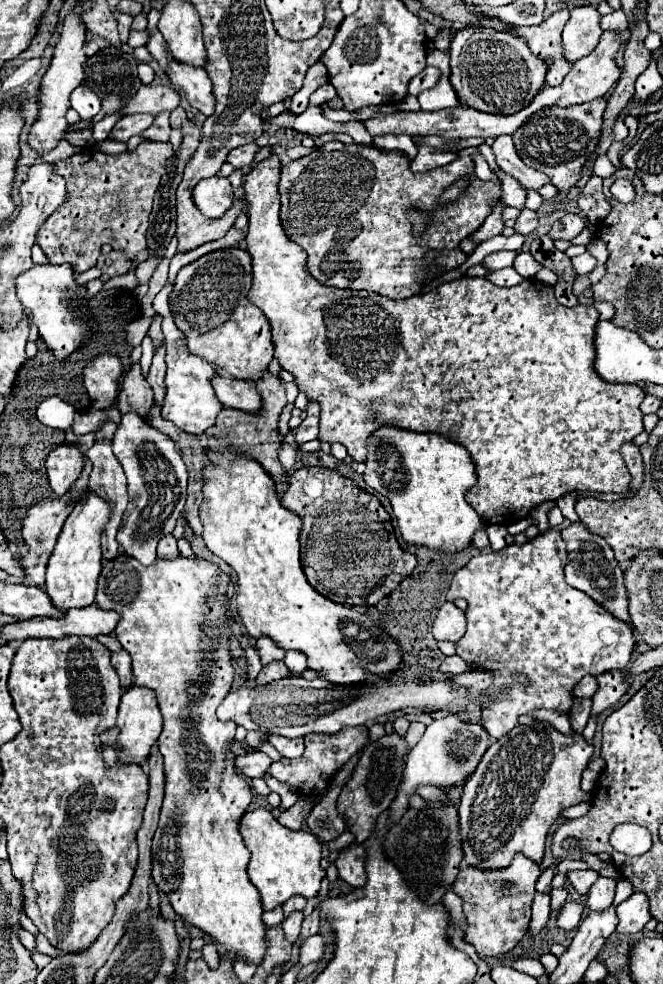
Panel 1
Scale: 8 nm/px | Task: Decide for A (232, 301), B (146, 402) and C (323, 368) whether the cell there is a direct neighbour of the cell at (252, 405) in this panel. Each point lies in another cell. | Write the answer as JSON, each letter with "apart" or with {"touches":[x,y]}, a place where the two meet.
{"A":{"touches":[237,378]},"B":"apart","C":"apart"}

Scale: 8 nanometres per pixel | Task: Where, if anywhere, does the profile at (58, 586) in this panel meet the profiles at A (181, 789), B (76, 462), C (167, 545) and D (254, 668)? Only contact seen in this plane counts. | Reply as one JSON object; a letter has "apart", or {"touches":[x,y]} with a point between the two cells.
{"A":{"touches":[97,580]},"B":"apart","C":"apart","D":"apart"}

